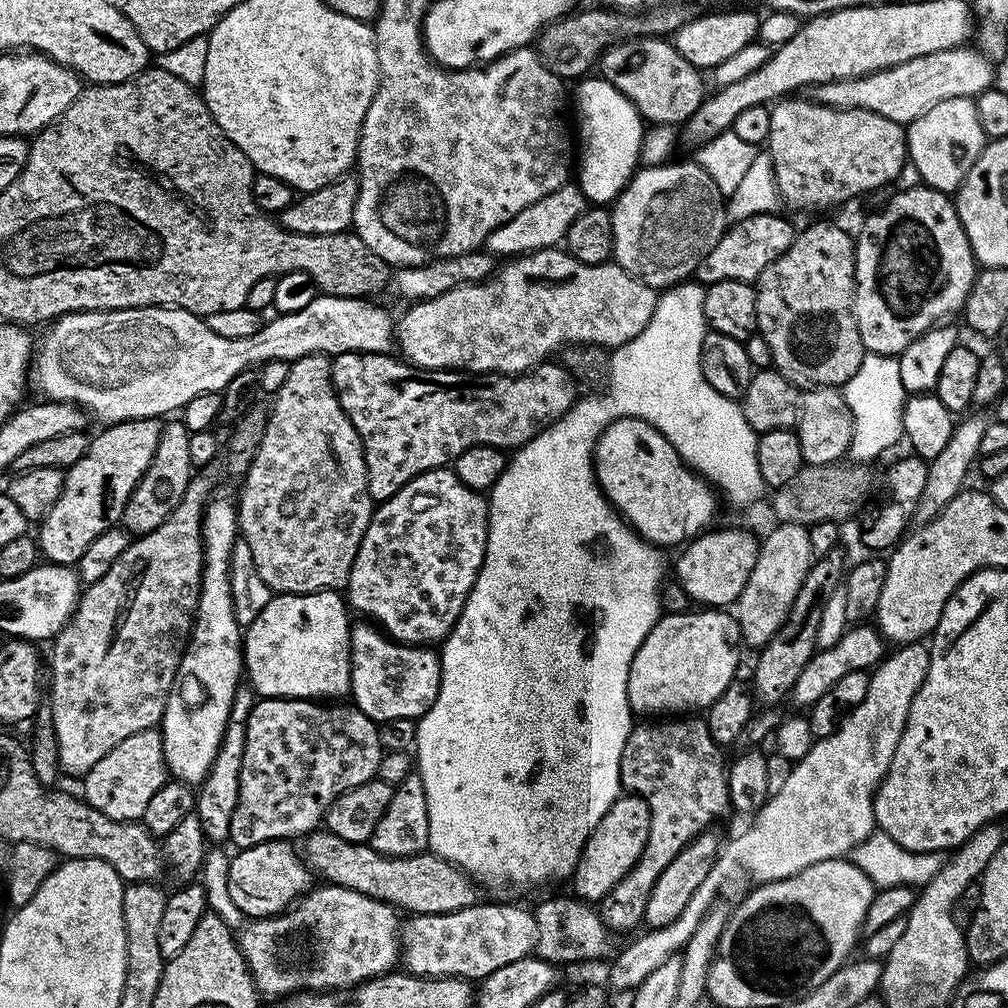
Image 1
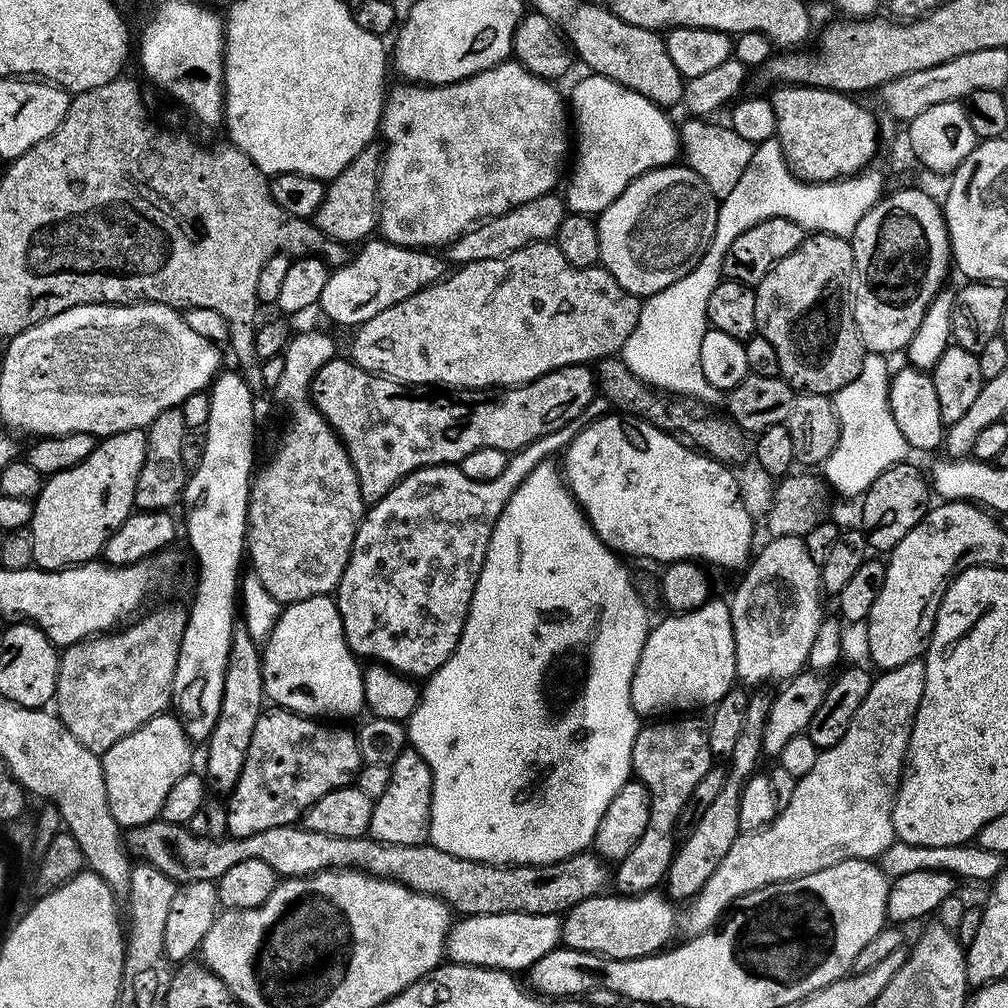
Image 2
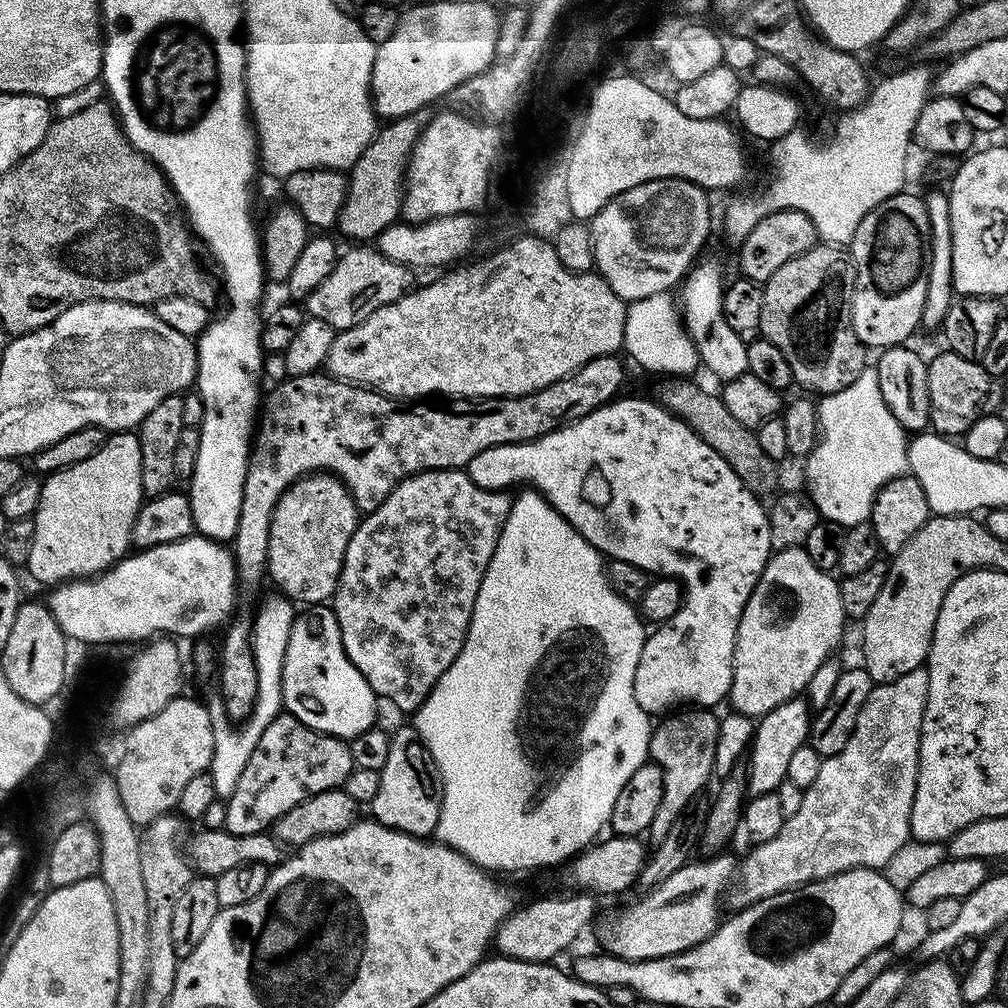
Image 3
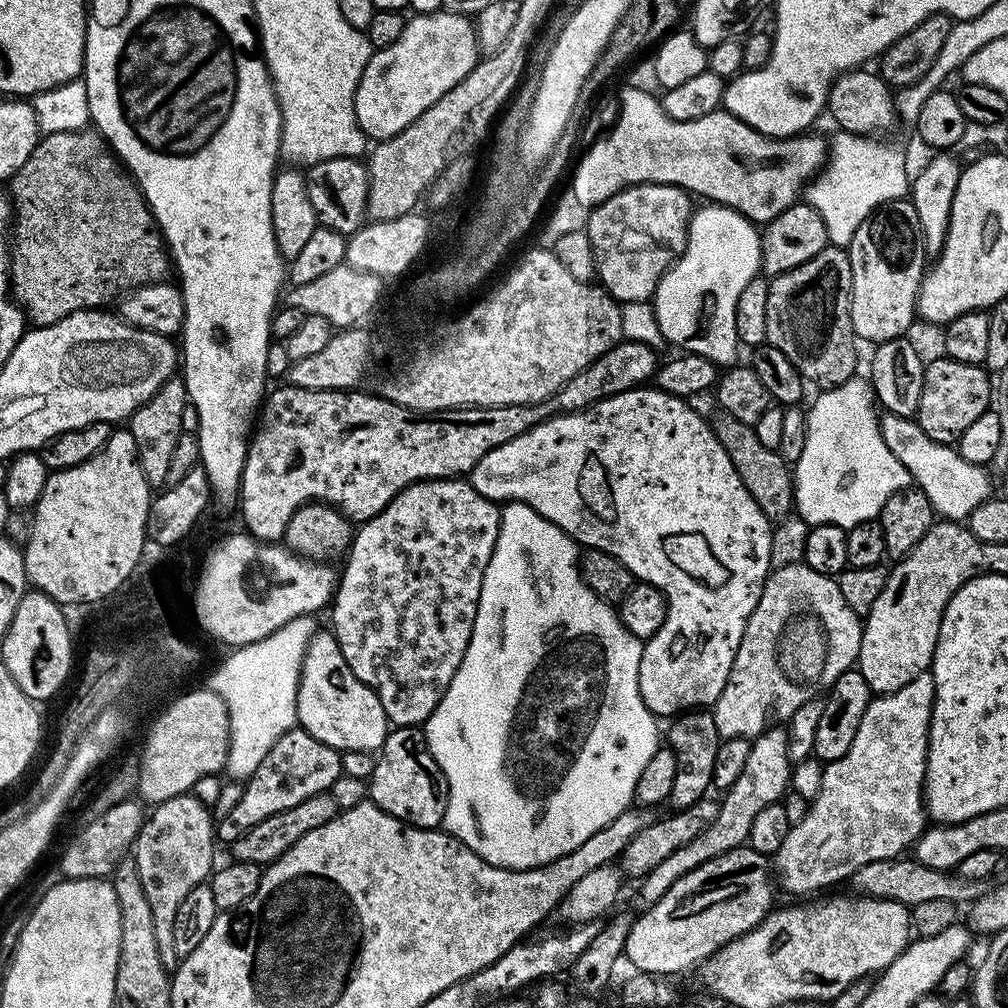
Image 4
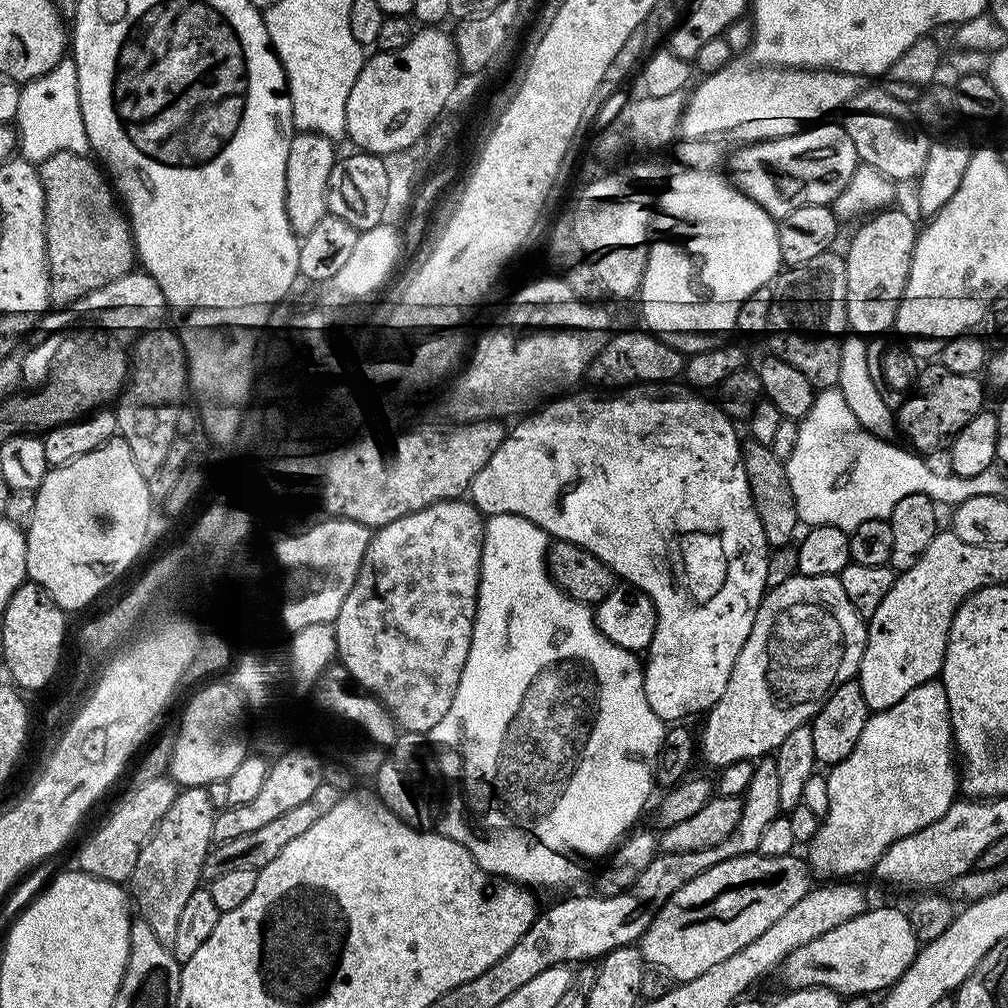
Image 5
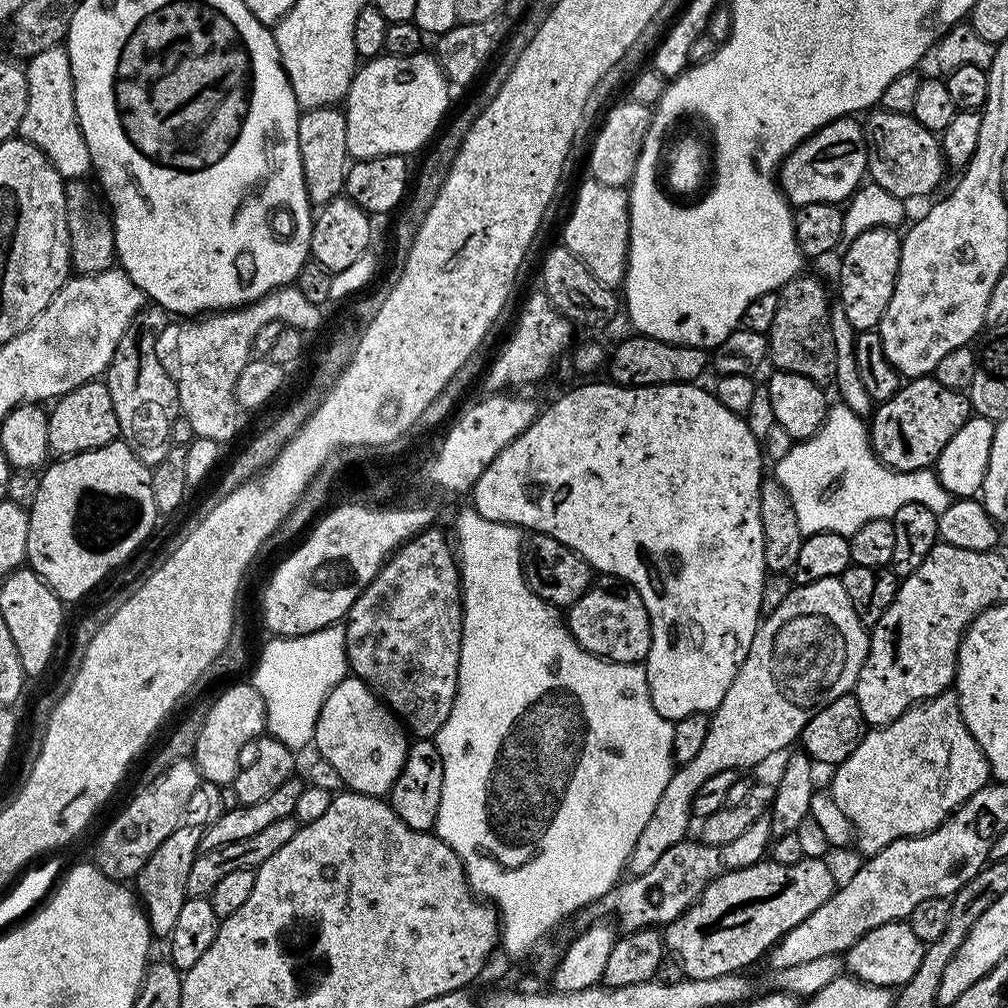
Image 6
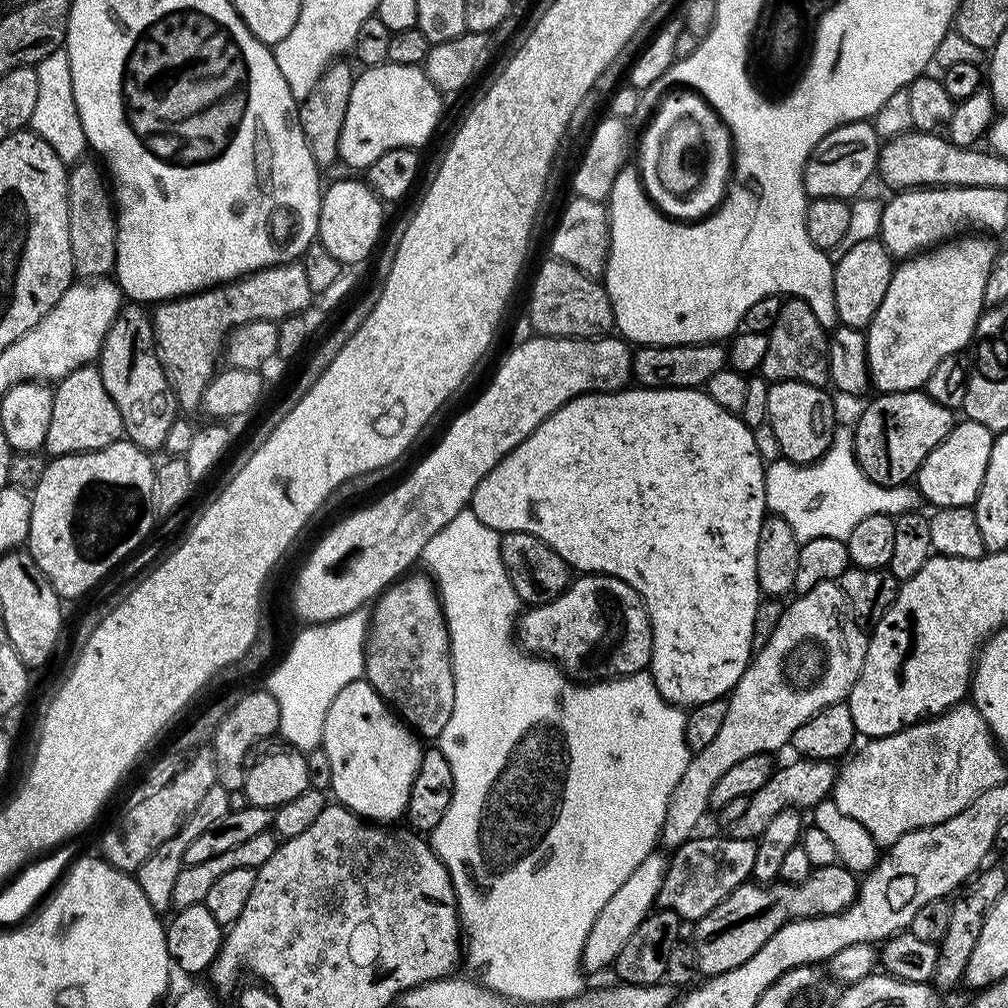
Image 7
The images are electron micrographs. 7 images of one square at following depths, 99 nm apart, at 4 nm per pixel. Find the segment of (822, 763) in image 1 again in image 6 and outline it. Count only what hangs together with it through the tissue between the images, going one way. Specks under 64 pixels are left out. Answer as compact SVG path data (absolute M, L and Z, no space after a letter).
M952 690L907 708L894 722L865 731L854 754L835 765L833 772L836 773L830 785L832 797L852 823L855 847L860 847L861 857L864 858L878 854L890 846L890 842L907 836L924 836L934 830L971 796L978 794L978 790L982 790L990 780L986 758L978 742L974 742L974 734L966 730L960 703Z

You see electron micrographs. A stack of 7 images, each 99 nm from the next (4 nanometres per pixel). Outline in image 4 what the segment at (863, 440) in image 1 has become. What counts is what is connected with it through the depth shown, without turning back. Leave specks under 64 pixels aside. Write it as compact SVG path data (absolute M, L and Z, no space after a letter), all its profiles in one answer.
M853 378L837 388L825 388L807 409L808 429L804 447L804 509L807 524L833 524L845 530L858 522L879 517L886 498L909 487L906 466L890 454L890 446L880 433L872 385L867 379Z

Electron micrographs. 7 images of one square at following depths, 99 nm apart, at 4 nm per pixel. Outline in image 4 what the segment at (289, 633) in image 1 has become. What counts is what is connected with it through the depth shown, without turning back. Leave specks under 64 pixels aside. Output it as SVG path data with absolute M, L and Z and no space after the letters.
M328 630L317 631L308 643L296 695L296 718L299 727L305 728L311 736L318 738L318 742L326 742L326 746L336 749L341 754L350 750L375 753L384 745L384 739L390 731L388 715L382 710L382 702L378 702L374 690L367 688L356 677L354 670L346 666L346 658L342 658L342 650L338 646L335 635Z

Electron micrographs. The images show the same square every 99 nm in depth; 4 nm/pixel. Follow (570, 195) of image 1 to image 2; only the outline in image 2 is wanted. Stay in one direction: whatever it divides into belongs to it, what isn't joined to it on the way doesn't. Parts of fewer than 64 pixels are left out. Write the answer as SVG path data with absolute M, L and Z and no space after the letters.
M556 194L539 196L530 202L520 204L501 216L494 216L490 220L483 221L464 233L463 236L453 240L447 245L447 259L453 260L453 265L469 264L475 260L493 260L502 258L506 254L514 254L514 250L524 248L528 244L536 244L540 240L551 241L556 235L558 226L562 226L566 215L566 204Z

